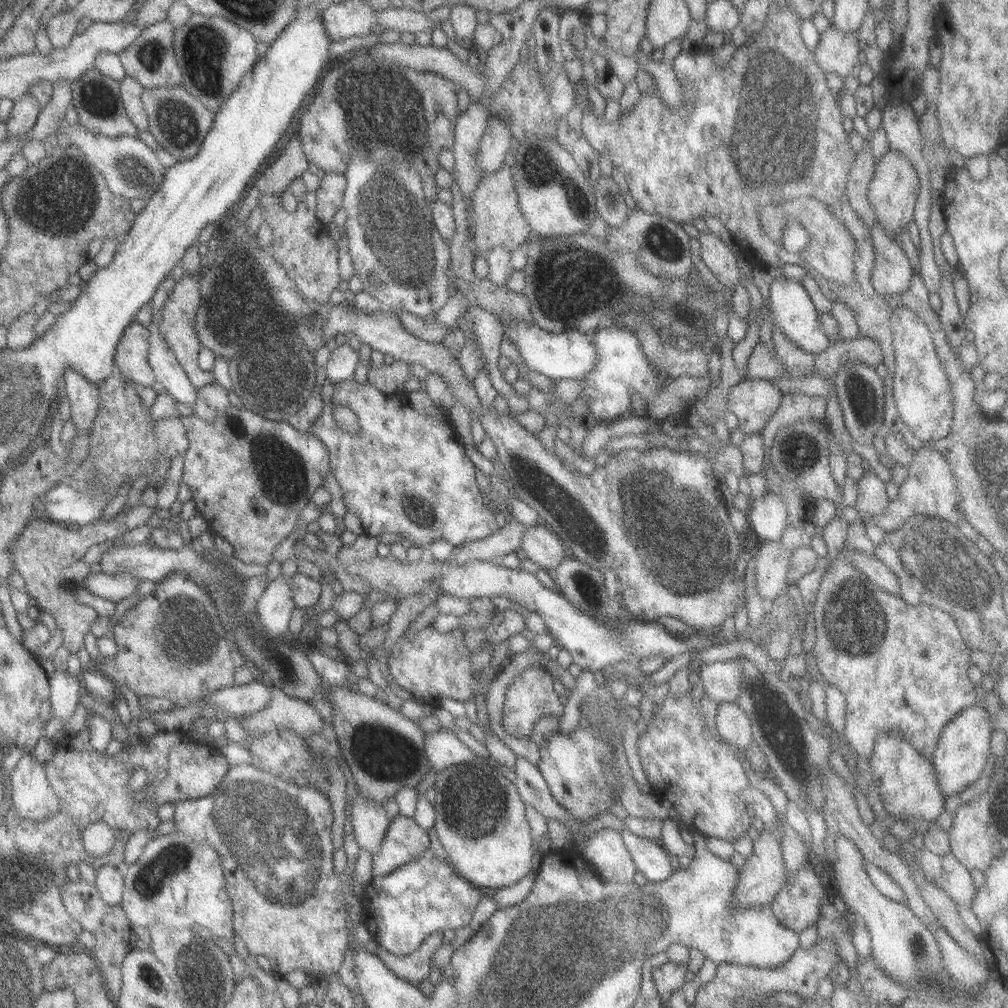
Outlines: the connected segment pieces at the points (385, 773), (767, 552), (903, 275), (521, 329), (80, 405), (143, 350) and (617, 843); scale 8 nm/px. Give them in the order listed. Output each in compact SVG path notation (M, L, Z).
M334 687L328 699L332 706L332 727L339 750L358 792L375 804L382 804L403 787L414 788L428 772L424 753L424 732L417 722L401 714L377 697L368 697L355 689Z
M763 541L758 542L756 545L756 562L754 566L749 567L749 569L754 575L757 594L767 603L771 603L776 596L785 593L789 585L787 583L787 574L792 552L786 550L779 541Z
M873 225L869 233L874 252L869 273L871 286L877 294L887 298L901 294L907 290L912 279L907 256L899 243L884 233L882 226Z
M503 313L495 315L500 321L502 338L506 338L513 346L516 346L528 370L550 378L551 381L564 381L581 379L593 368L596 354L589 334L583 334L582 331L577 330L559 334L548 333L532 321L528 323L516 321L513 317Z
M66 368L63 373L63 392L69 402L71 423L75 433L87 433L92 428L98 410L98 391L78 372Z
M135 320L126 326L117 343L112 363L114 372L120 372L135 386L156 389L157 383L146 362L149 328L152 326L145 328Z
M600 826L582 843L579 855L591 863L599 878L615 883L631 883L636 870L617 829Z

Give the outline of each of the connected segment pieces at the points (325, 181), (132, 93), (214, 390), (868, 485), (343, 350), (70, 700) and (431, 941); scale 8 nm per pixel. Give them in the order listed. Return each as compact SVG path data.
M319 174L319 187L315 191L315 216L323 226L332 222L333 215L340 208L346 178L341 174Z
M124 76L118 81L120 99L129 122L136 126L141 132L147 131L148 122L145 111L142 107L141 94L142 86L132 78Z
M211 383L196 389L194 416L205 423L213 423L217 414L223 413L230 404L226 391L217 384Z
M861 476L856 482L856 498L854 508L859 520L870 520L872 516L879 516L888 505L884 491L884 482L877 476Z
M344 343L330 351L325 368L325 380L329 386L353 377L353 371L359 360L357 351Z
M54 671L48 677L50 714L61 722L62 728L68 726L68 720L77 706L81 687L78 678L69 675L67 671Z
M431 934L431 938L425 938L423 946L419 946L414 952L405 957L393 957L381 946L375 946L374 956L387 967L397 978L417 987L419 983L428 978L430 971L431 955L435 953L435 944L444 944L441 942L441 934Z

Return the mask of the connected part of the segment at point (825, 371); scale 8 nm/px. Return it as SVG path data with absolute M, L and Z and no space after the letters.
M859 335L845 342L833 341L825 350L814 355L814 372L823 378L831 377L841 363L856 360L865 366L876 367L882 363L880 346L875 340Z

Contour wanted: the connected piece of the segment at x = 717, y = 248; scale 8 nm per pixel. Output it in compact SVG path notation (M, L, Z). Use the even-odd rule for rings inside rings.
M709 231L699 233L697 240L703 264L725 288L733 290L735 285L741 282L735 265L736 250L729 249L724 241Z

